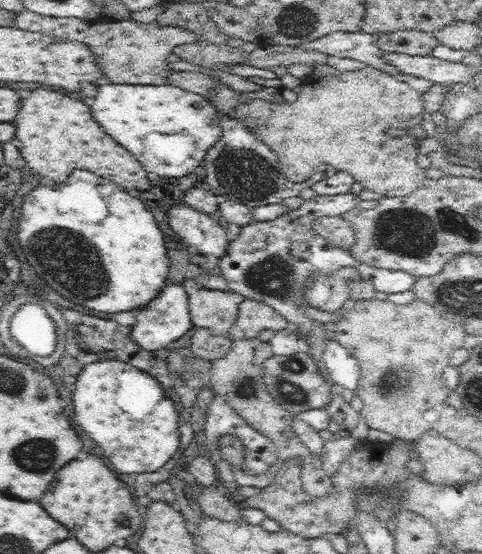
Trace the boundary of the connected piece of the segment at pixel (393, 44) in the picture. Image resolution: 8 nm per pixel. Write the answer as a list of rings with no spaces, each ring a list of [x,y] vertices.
[[[396,30],[374,33],[374,46],[380,52],[398,52],[412,56],[426,56],[439,44],[434,34],[418,30]]]

